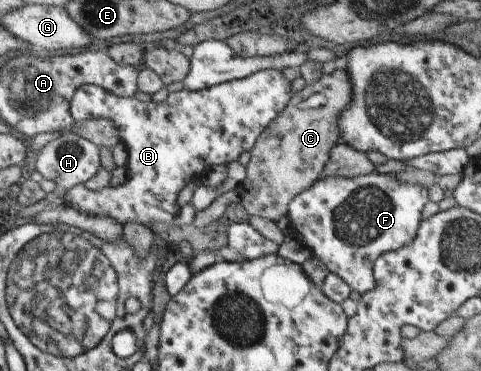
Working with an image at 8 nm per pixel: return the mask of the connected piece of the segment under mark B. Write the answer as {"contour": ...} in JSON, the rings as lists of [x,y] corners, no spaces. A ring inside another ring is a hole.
{"contour":[[[261,70],[246,78],[223,82],[196,92],[181,90],[170,93],[160,103],[140,101],[133,96],[120,98],[102,87],[82,85],[70,101],[70,114],[75,122],[100,117],[115,122],[127,154],[127,179],[116,188],[101,190],[90,190],[84,184],[77,184],[70,187],[58,202],[87,215],[111,217],[121,225],[133,221],[151,229],[155,223],[169,224],[181,211],[176,204],[179,191],[196,178],[205,177],[211,167],[227,166],[237,162],[243,151],[251,151],[261,132],[286,108],[292,95],[291,81],[279,70]]]}

